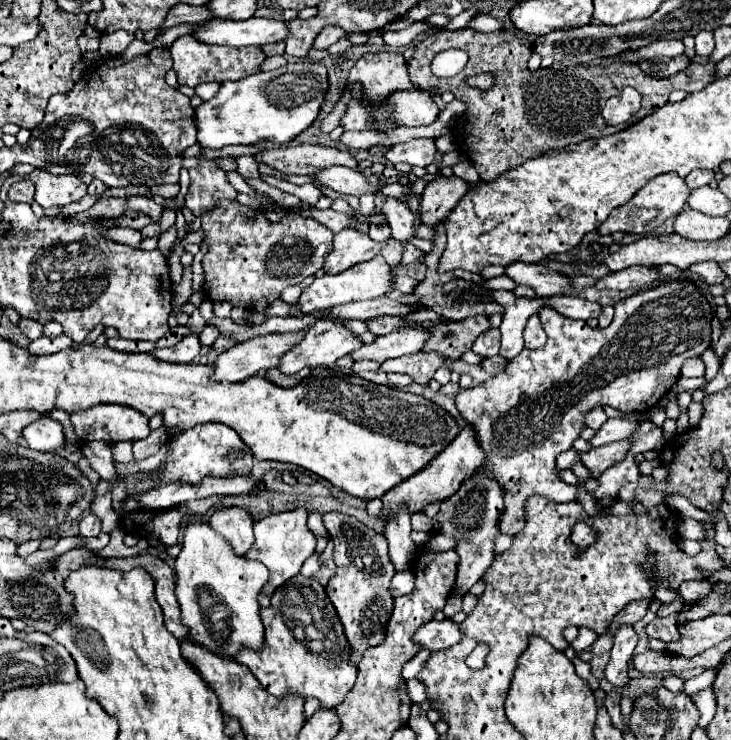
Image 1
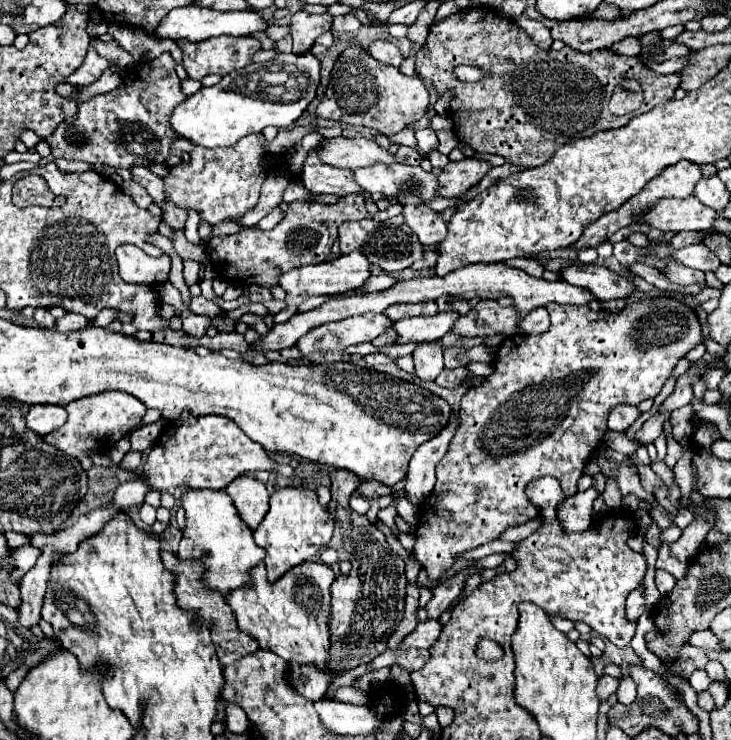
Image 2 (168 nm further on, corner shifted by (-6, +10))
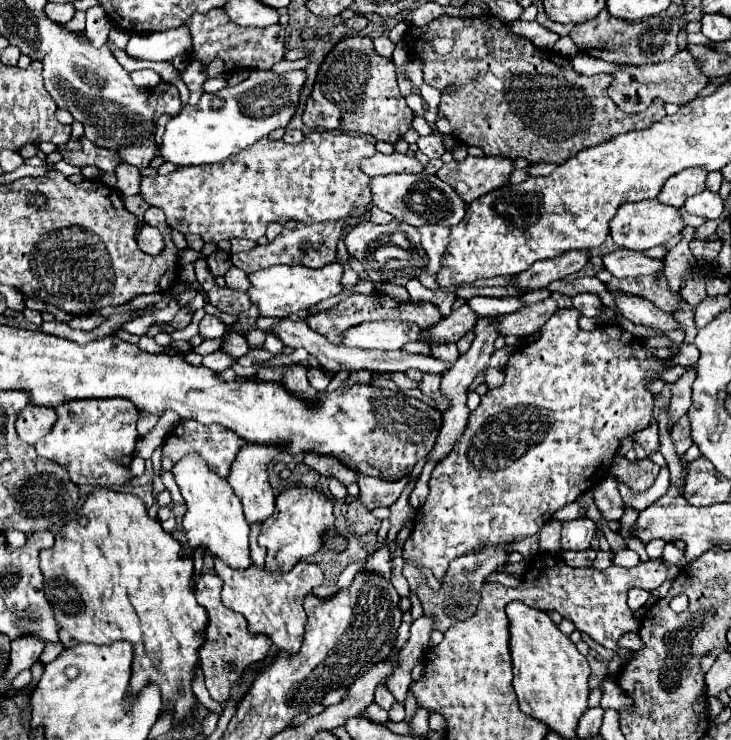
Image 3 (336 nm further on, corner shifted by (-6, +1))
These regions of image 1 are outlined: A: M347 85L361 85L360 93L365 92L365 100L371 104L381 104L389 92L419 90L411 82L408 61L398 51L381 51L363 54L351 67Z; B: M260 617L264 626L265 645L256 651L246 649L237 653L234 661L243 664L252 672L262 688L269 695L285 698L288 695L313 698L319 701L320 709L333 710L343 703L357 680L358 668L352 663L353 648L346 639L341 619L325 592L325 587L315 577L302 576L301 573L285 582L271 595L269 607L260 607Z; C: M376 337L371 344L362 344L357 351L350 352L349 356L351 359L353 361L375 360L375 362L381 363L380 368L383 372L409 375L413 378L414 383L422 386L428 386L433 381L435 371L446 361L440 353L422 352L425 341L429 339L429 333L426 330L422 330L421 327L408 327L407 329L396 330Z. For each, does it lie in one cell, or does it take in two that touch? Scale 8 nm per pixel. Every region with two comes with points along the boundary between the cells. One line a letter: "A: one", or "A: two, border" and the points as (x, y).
A: one
B: one
C: two, border (421, 351), (385, 359), (381, 363)

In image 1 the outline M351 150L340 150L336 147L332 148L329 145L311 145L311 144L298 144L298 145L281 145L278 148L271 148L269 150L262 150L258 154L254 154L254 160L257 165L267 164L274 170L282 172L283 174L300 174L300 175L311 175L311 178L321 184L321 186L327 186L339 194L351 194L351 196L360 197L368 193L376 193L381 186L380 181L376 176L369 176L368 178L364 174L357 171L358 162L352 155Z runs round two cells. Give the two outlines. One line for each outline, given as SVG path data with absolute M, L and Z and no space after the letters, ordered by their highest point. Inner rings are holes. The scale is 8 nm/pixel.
M288 144L255 153L254 160L257 165L267 164L287 175L316 175L322 168L332 165L357 169L358 162L352 153L329 145Z
M340 165L322 168L316 175L311 175L311 178L321 186L327 186L339 194L351 194L356 197L376 193L381 186L376 176L370 175L367 178L357 169L353 170Z

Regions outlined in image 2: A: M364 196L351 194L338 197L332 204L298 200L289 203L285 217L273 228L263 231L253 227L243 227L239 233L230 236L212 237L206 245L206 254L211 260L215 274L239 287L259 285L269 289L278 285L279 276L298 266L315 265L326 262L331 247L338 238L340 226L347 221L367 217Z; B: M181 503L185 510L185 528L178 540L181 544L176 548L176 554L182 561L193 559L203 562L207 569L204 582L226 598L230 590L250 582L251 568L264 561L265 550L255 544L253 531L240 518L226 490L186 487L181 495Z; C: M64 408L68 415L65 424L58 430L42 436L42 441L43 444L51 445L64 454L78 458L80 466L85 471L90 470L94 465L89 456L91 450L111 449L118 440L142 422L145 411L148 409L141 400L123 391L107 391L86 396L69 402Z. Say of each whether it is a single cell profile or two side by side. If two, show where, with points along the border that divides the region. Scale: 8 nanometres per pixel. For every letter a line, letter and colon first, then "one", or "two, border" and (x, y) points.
A: one
B: one
C: one

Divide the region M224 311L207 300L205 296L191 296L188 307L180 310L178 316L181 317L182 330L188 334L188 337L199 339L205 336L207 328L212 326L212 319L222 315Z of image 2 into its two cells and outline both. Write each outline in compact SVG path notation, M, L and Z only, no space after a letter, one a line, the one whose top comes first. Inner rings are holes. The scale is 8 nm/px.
M190 295L188 308L193 314L203 315L204 317L209 317L211 319L222 315L224 312L219 306L217 306L217 304L213 303L211 300L207 300L203 295Z
M188 307L181 309L178 316L181 317L182 330L184 330L184 333L188 334L188 337L199 339L200 337L205 336L207 328L212 326L211 318L193 314Z

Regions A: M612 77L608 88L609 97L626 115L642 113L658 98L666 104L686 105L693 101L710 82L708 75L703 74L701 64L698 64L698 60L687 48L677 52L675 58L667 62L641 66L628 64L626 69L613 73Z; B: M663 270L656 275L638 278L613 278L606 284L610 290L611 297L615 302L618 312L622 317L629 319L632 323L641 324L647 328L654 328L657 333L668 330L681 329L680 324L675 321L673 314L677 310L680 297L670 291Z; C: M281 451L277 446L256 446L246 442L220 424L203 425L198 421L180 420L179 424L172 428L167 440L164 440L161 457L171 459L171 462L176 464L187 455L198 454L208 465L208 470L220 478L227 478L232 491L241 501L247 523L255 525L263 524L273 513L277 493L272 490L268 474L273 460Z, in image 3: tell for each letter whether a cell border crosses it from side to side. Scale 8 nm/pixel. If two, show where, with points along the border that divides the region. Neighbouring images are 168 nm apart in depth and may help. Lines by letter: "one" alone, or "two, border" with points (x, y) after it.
A: one
B: two, border (610, 291), (618, 289), (628, 294), (643, 296), (656, 306), (671, 313)
C: two, border (246, 442), (242, 445), (230, 465), (227, 477)

